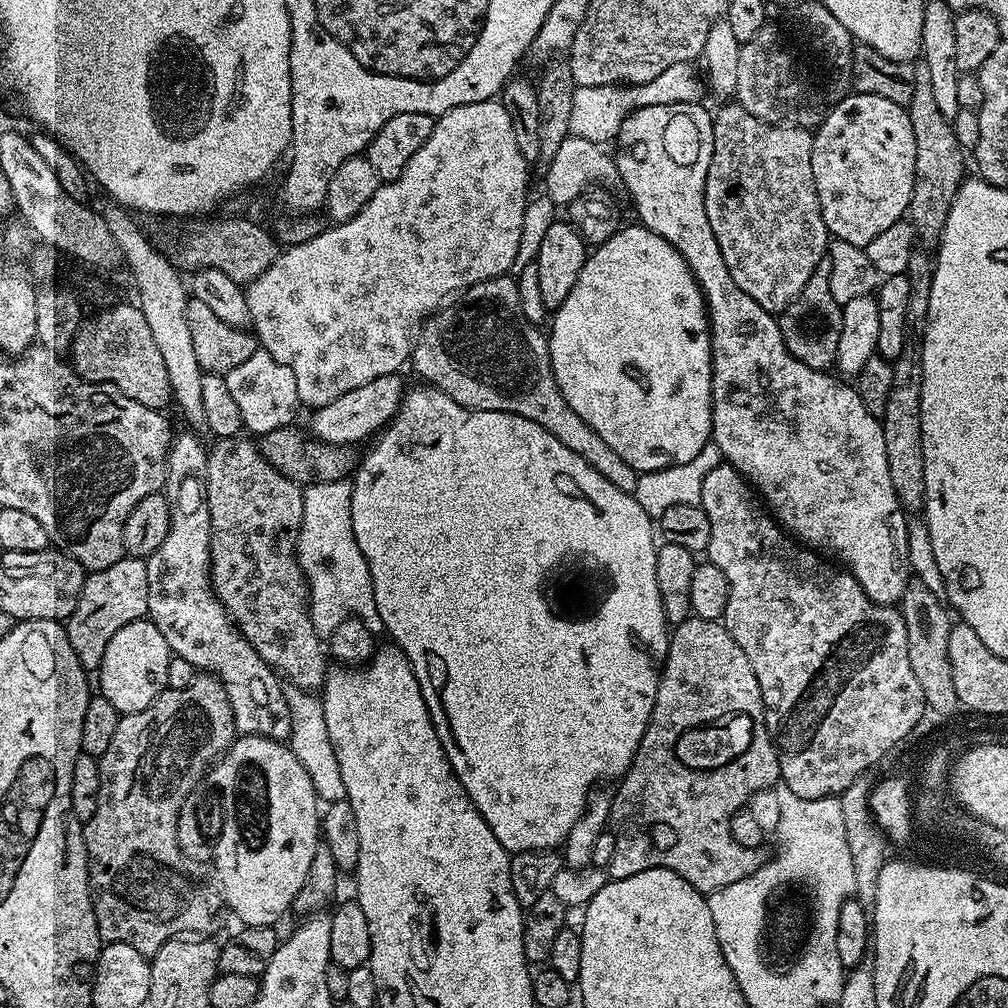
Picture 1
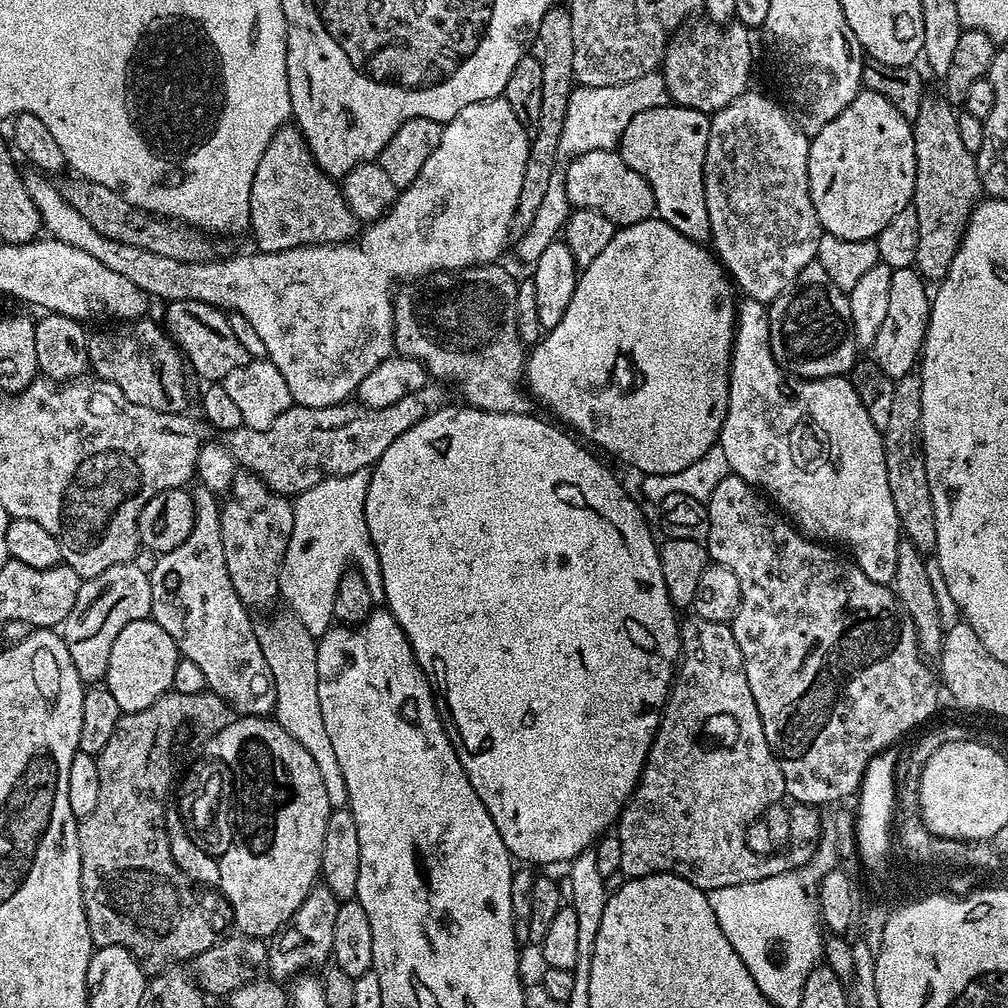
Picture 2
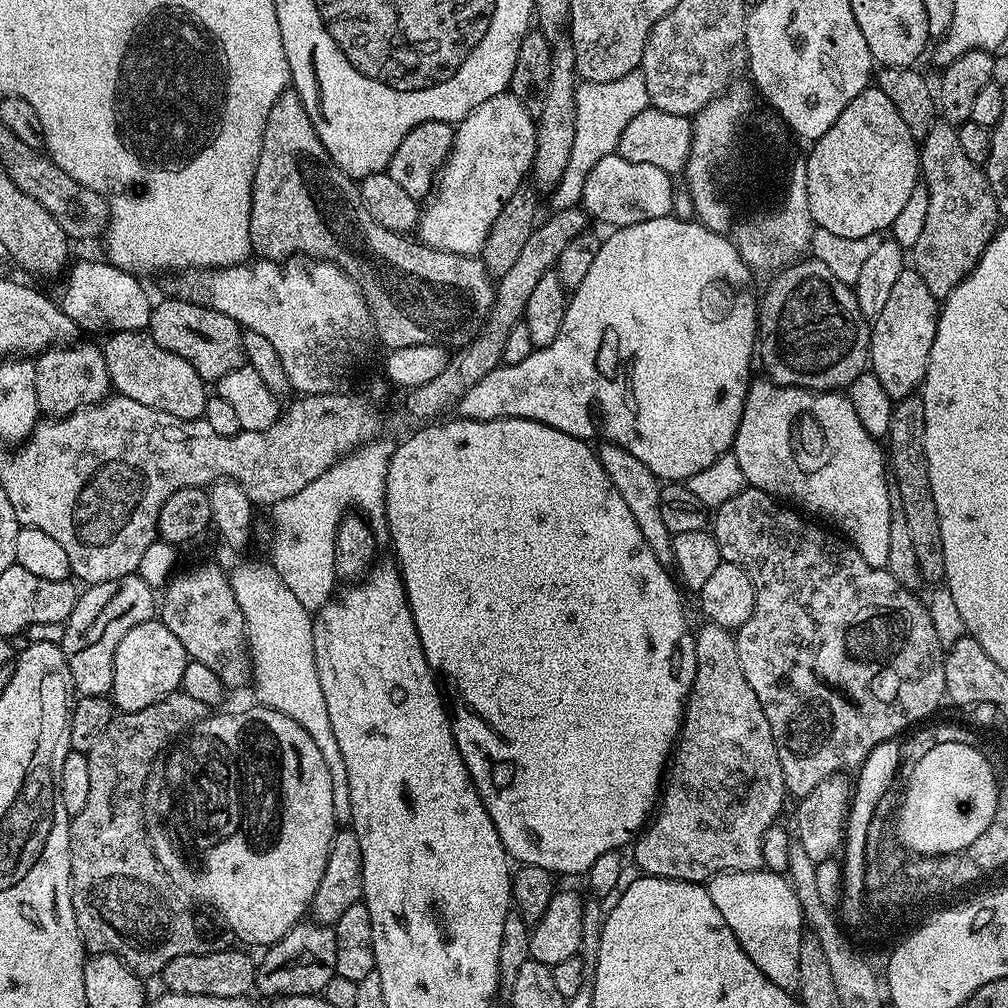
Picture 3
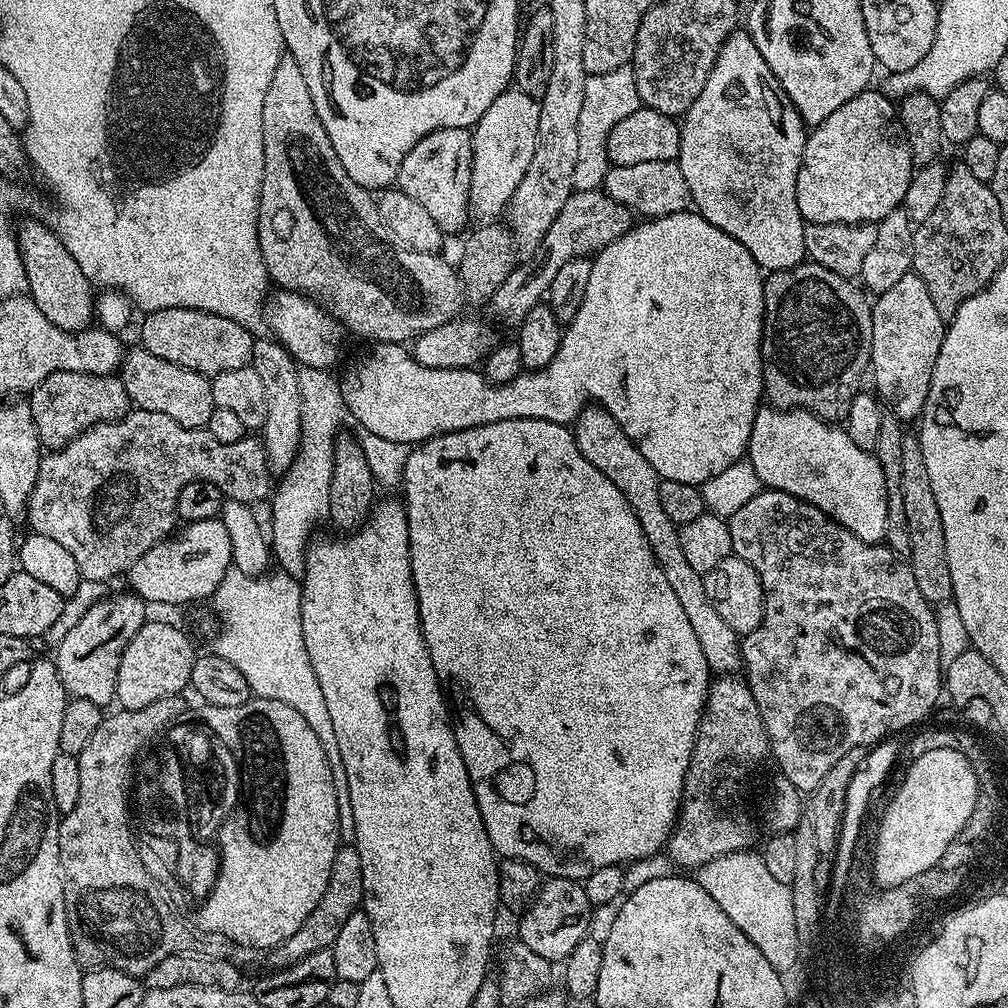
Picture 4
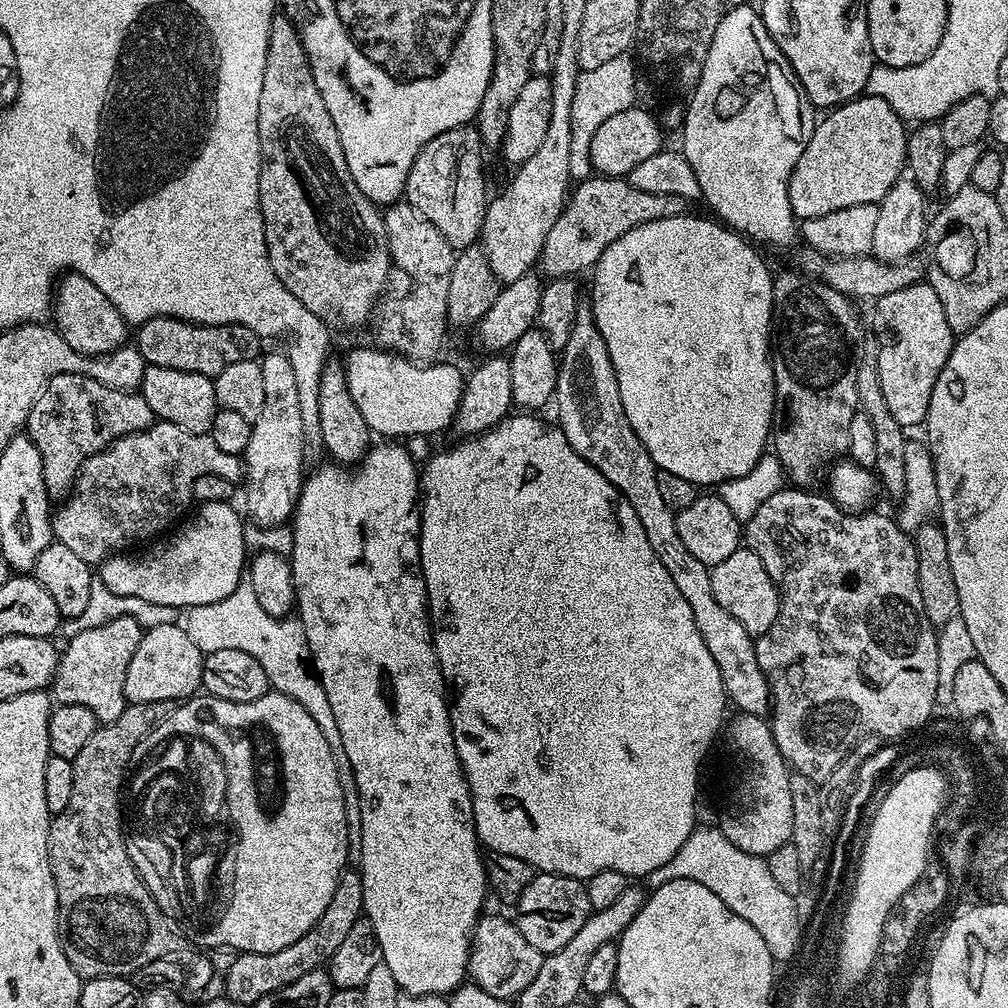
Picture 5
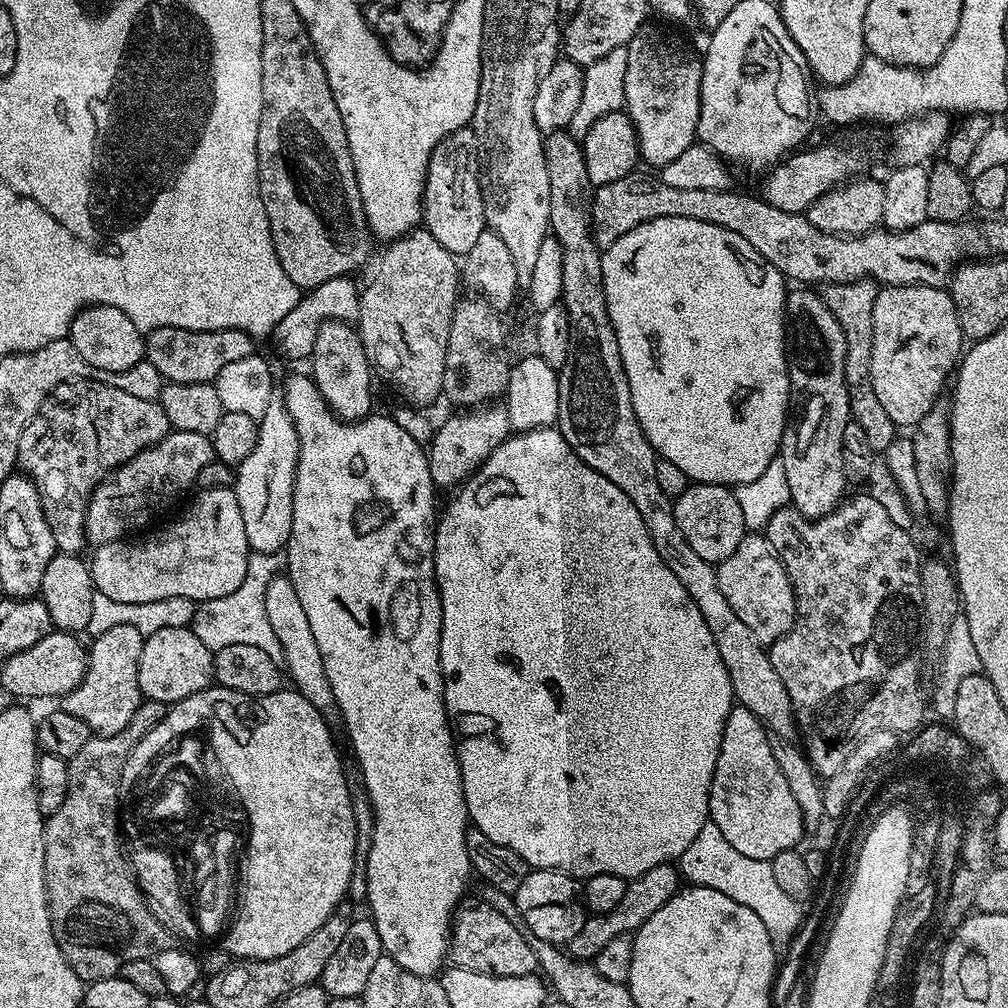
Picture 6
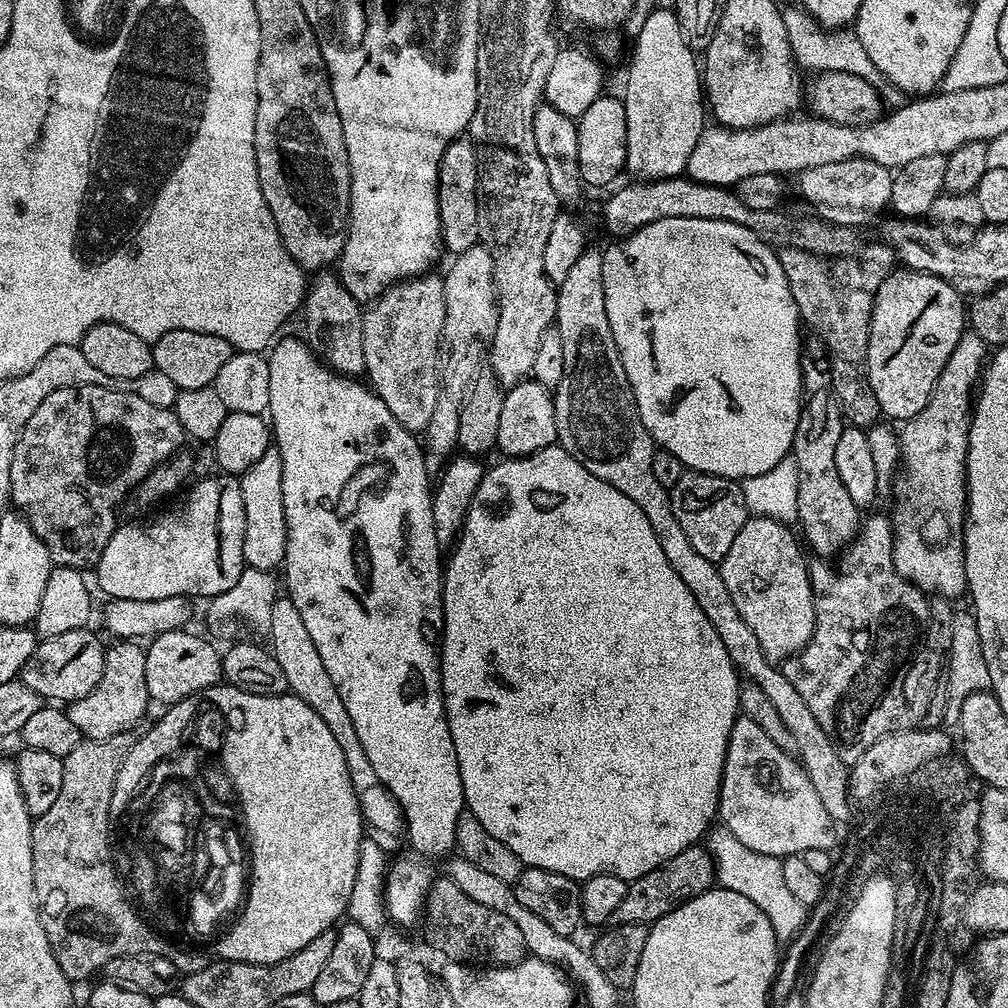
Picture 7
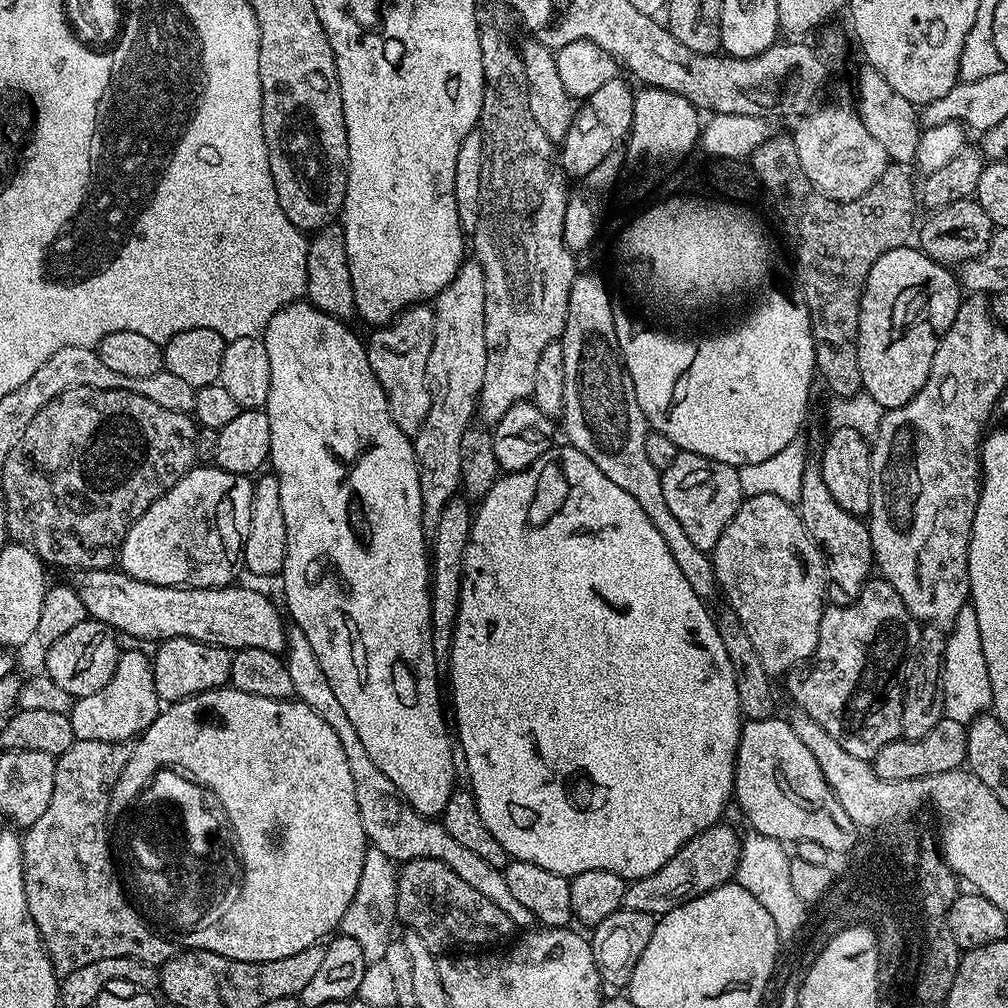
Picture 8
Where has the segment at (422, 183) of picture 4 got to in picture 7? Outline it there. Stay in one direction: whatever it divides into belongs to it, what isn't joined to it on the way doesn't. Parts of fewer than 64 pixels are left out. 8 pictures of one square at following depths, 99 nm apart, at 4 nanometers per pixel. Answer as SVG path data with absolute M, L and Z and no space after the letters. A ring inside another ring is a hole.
M467 135L451 140L442 154L438 174L438 214L440 215L440 239L449 253L465 252L478 242L478 202L476 201L476 146Z

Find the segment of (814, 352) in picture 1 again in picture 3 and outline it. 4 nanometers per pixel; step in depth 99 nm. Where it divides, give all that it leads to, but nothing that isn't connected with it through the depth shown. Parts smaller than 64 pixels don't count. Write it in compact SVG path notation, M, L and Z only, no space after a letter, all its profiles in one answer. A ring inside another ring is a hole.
M804 259L777 271L771 277L772 285L759 297L758 360L764 363L763 375L778 385L810 388L814 392L844 390L869 367L870 320L862 314L855 291L849 285L838 282L822 262Z

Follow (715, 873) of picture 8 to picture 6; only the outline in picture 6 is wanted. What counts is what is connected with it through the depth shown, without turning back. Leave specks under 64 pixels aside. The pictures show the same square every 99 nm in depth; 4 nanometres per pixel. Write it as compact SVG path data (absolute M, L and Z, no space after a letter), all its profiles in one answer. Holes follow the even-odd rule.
M667 863L654 866L654 870L646 870L646 874L628 881L626 895L618 901L618 906L614 906L614 910L610 910L604 916L589 915L585 919L582 930L578 930L578 934L574 934L572 939L571 955L578 961L595 961L598 950L602 950L602 946L606 946L610 938L635 933L637 928L641 928L660 907L670 902L670 898L676 895L678 891L676 880L678 881L677 869L671 863Z

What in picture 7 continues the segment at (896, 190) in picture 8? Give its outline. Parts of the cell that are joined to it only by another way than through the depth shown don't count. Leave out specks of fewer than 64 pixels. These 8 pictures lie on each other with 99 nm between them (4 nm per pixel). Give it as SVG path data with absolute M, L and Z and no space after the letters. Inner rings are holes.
M876 244L870 245L869 248L862 249L863 247L861 247L858 252L858 255L860 254L860 260L852 260L854 258L825 258L816 256L813 252L805 252L803 248L797 248L795 246L785 247L783 251L779 253L780 265L786 274L786 278L790 282L790 294L794 294L794 302L800 311L801 321L803 321L807 327L809 324L809 326L816 331L813 333L824 343L828 351L828 361L830 362L830 370L832 371L832 389L836 395L836 401L840 404L841 413L849 425L865 430L871 428L882 416L880 407L878 406L878 398L874 398L874 390L870 390L870 382L868 381L868 347L870 346L870 318L874 310L874 298L878 294L878 286L882 286L882 282L894 271L894 265L897 263L896 254L892 251L891 247L883 247L884 248L879 248Z

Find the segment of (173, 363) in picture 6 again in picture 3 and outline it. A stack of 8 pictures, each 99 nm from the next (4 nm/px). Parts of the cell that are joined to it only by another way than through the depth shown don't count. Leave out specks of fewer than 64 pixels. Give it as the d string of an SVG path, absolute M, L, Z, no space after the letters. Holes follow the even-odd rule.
M157 299L153 303L146 329L154 342L162 346L162 350L170 350L170 354L186 358L186 362L190 362L190 366L194 366L194 370L198 370L198 374L206 382L221 380L226 374L230 374L230 370L238 370L245 364L242 346L244 334L234 318L189 300L171 299Z

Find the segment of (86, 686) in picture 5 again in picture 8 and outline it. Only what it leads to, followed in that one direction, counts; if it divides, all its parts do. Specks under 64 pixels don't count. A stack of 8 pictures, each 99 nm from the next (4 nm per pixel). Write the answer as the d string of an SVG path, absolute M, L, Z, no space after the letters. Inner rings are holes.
M132 648L129 652L119 653L117 668L110 682L94 694L79 697L68 717L75 739L123 744L139 738L161 711L162 701L158 690L154 690L154 670L149 653Z

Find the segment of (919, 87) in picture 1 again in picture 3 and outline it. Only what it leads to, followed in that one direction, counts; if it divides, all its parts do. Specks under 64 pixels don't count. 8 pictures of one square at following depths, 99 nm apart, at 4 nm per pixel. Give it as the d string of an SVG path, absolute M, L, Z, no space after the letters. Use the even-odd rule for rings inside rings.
M933 123L918 147L922 184L928 189L928 205L922 234L910 250L910 264L922 282L926 282L930 294L943 302L972 273L986 246L996 237L1002 217L983 167L966 158L953 125Z

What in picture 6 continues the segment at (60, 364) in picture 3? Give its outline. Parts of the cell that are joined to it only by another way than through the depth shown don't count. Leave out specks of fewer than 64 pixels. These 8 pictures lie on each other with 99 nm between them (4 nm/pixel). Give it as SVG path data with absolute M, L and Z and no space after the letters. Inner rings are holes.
M72 380L58 385L38 406L34 418L18 438L16 463L34 482L42 510L60 552L83 553L84 523L92 492L130 458L167 436L166 410L156 400L134 398L126 390L93 380Z

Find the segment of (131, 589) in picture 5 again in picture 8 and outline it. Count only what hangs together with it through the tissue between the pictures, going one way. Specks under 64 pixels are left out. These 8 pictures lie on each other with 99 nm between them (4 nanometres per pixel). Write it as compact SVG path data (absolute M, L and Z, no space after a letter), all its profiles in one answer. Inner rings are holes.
M193 466L169 492L162 494L146 509L130 526L126 538L120 543L118 553L119 571L125 572L130 578L138 578L142 582L150 582L154 586L170 586L171 588L227 588L239 572L242 572L244 555L244 539L250 530L250 506L252 505L253 481L247 476L239 476L215 466Z

